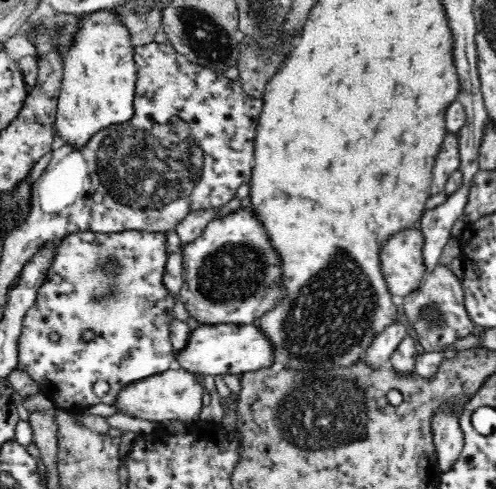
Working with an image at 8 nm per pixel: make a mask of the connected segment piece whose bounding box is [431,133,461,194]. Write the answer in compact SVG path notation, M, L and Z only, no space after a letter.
M448 134L448 138L444 138L444 144L440 148L440 154L436 158L436 166L434 166L434 172L432 172L432 194L443 192L446 182L458 170L460 162L457 134Z

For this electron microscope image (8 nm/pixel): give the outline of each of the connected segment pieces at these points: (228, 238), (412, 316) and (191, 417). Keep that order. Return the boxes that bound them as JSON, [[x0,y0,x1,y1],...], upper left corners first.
[[178,208,284,325],[403,264,478,352],[114,367,204,424]]

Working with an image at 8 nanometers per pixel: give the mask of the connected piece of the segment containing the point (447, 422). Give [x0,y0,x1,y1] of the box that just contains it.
[430,396,464,473]

